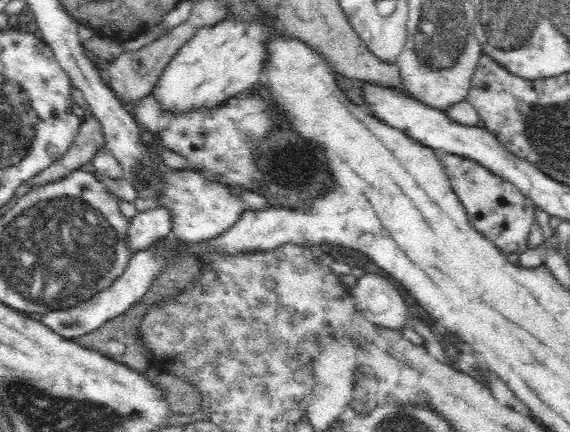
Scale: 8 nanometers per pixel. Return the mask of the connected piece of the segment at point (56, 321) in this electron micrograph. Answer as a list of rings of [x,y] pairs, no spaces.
[[[148,249],[137,252],[129,258],[122,275],[117,280],[114,280],[114,283],[106,290],[95,294],[88,302],[82,302],[80,306],[74,306],[74,308],[68,308],[68,310],[60,310],[60,312],[52,312],[52,314],[44,314],[42,320],[50,330],[60,336],[64,336],[64,338],[76,338],[76,336],[88,334],[98,329],[110,318],[123,314],[130,304],[134,304],[146,292],[150,282],[158,275],[160,266],[162,266],[162,261],[156,259]]]

